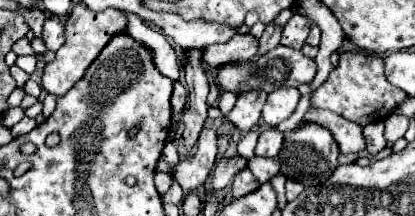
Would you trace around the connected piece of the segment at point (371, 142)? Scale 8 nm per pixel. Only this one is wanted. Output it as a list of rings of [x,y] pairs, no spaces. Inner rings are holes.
[[[370,122],[364,126],[364,140],[366,140],[366,150],[370,154],[378,154],[386,146],[384,138],[384,122]]]

